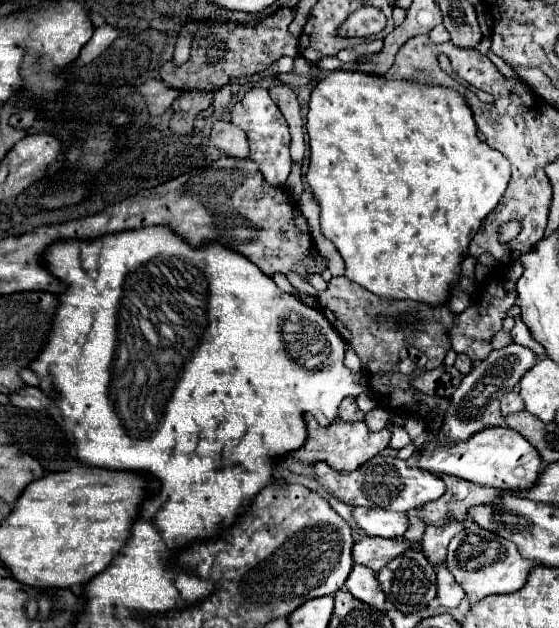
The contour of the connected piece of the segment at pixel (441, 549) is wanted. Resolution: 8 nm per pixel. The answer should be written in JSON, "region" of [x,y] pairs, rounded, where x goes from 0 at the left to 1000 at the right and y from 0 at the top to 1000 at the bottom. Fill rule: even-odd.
{"region":[[[803,828],[803,834],[792,834],[792,838],[764,838],[757,860],[753,860],[757,863],[757,882],[764,885],[764,892],[778,901],[796,895],[803,860],[814,850],[821,850],[828,841],[832,841],[832,834],[814,831],[814,828]]]}

